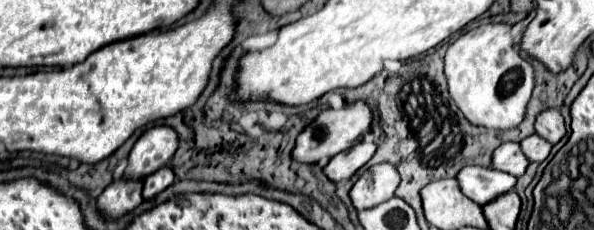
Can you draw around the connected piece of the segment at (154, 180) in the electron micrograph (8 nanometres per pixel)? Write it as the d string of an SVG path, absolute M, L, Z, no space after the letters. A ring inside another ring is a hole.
M170 165L160 167L158 171L154 171L152 175L148 175L144 179L144 199L152 199L154 195L158 195L160 191L164 191L170 183L174 181L174 171Z

